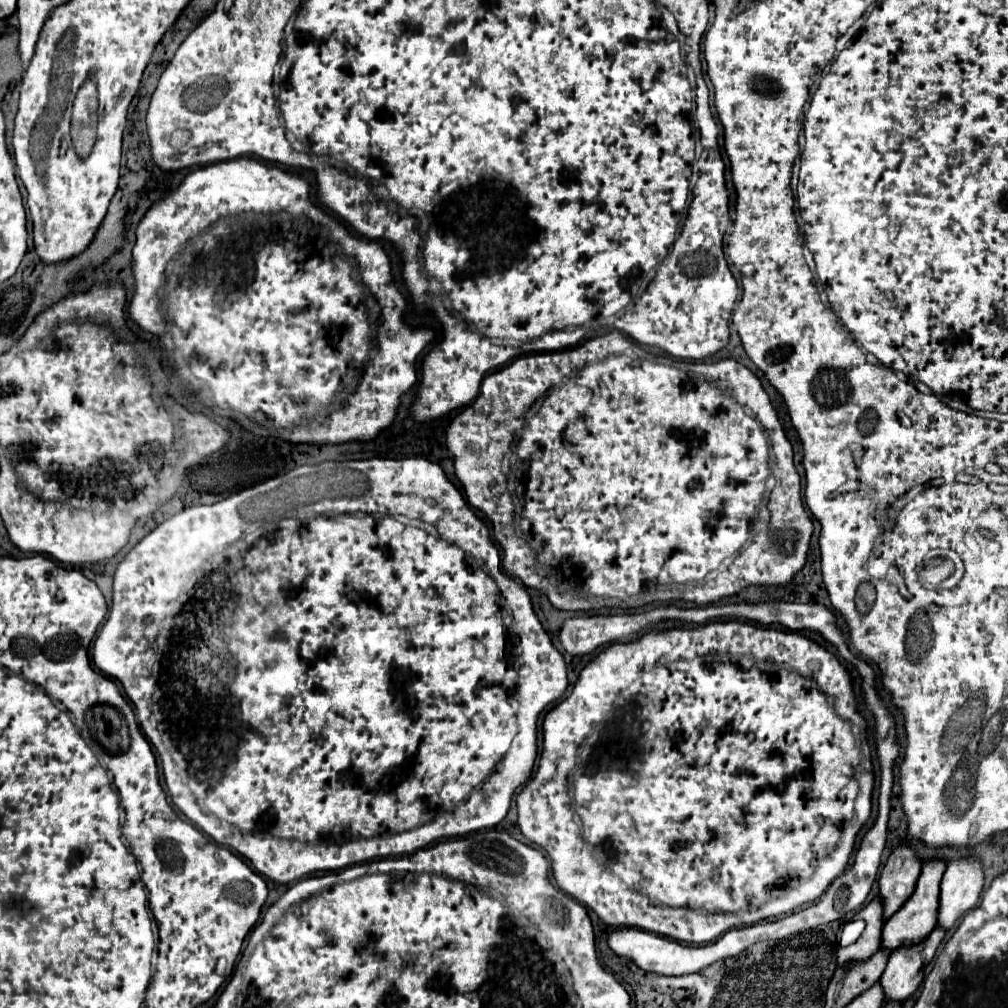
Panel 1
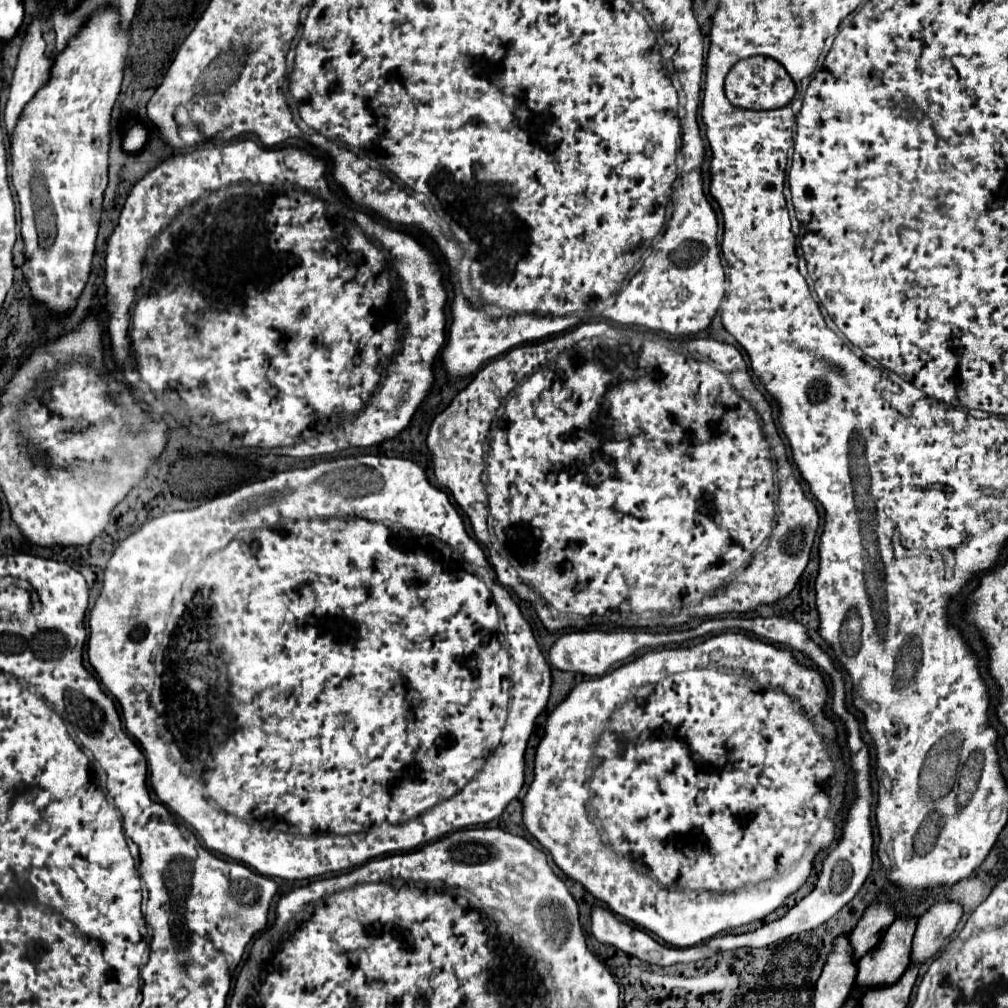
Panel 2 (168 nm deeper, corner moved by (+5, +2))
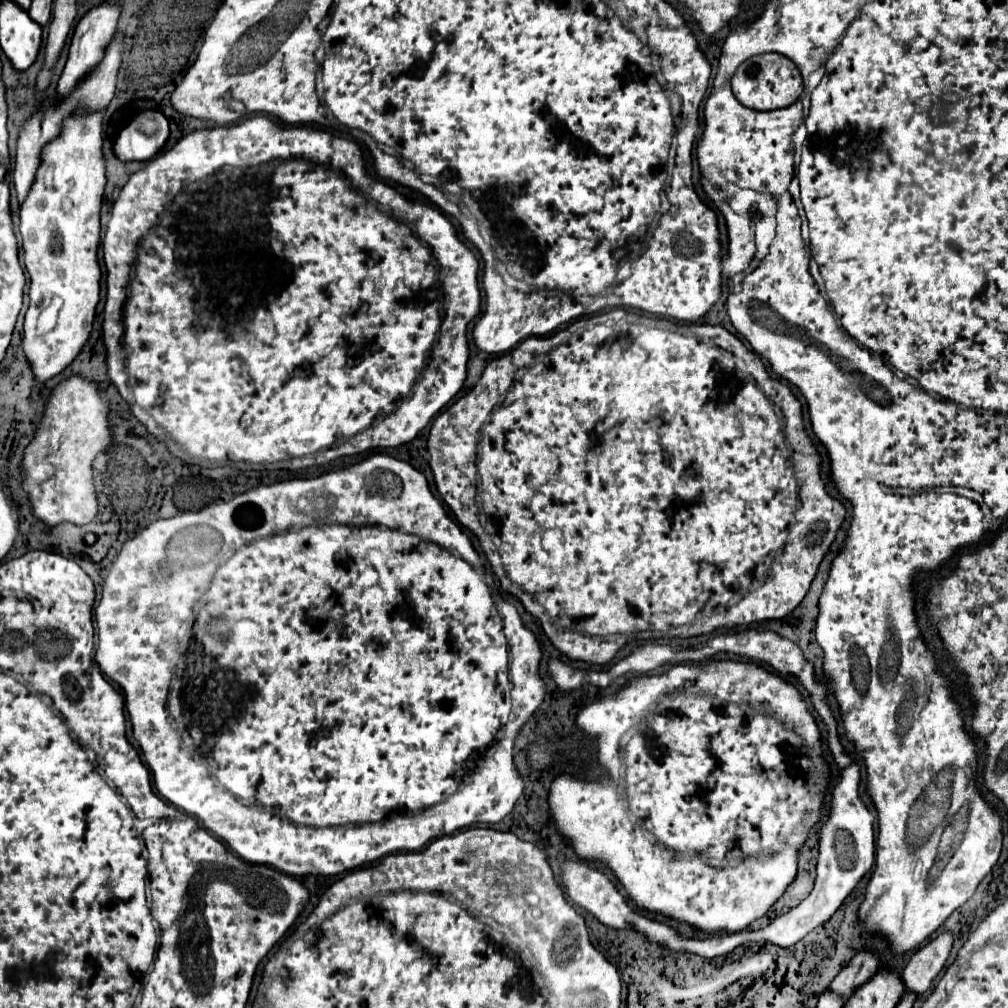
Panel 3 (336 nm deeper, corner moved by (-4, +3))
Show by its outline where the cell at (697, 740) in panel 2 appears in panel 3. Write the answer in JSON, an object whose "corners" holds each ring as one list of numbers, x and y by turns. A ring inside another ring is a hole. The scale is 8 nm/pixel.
{"corners":[[726,660,726,662,706,662,706,664,704,664,704,666,694,666,694,664,678,664,678,666,672,666,672,668,670,668,670,670,668,670,668,672,666,672,666,674,660,674,660,676,640,676,640,678,634,678,634,680,630,680,630,682,628,682,628,686,626,686,626,688,622,688,622,690,620,690,620,692,616,692,616,694,612,694,612,696,604,696,604,698,600,698,600,700,596,700,596,702,592,702,592,704,588,704,588,706,586,706,586,708,582,708,582,710,580,710,580,712,578,712,578,718,576,718,576,726,578,726,578,728,580,728,580,730,582,730,582,732,584,732,584,734,592,734,592,736,594,736,594,738,596,738,596,752,598,752,598,764,600,764,600,766,602,766,602,768,604,768,604,770,606,770,606,772,608,772,608,776,606,776,606,778,604,778,604,780,602,780,602,782,584,782,584,780,578,780,578,778,574,778,574,776,572,776,572,774,562,774,562,776,558,776,558,778,556,778,556,780,554,780,554,782,552,782,552,786,550,786,550,798,548,798,548,802,550,802,550,812,552,812,552,816,554,816,554,822,556,822,556,828,558,828,558,832,560,832,560,834,562,834,562,836,564,836,564,838,566,838,566,840,570,840,570,844,572,844,572,846,574,846,574,848,576,848,576,854,578,854,578,856,580,856,580,858,584,858,584,860,592,860,592,862,600,862,600,864,606,864,606,866,608,866,608,868,612,868,612,870,614,870,614,874,616,874,616,876,618,876,618,880,620,880,620,882,622,882,622,886,624,886,624,888,626,888,626,892,628,892,628,896,630,896,630,898,632,898,632,900,634,900,634,902,636,902,636,906,638,906,638,908,644,908,644,910,648,910,648,912,660,912,660,914,664,914,664,916,668,916,668,918,672,918,672,920,676,920,676,922,686,922,686,924,692,924,692,926,696,926,696,928,700,928,700,930,704,930,704,932,720,932,720,930,726,930,726,932,740,932,740,930,744,930,744,928,748,928,748,926,750,926,750,922,754,922,754,920,758,920,758,918,760,918,760,916,764,916,764,914,766,914,766,912,768,912,768,910,770,910,770,908,772,908,772,906,774,906,774,902,776,902,776,900,778,900,778,898,780,898,780,896,782,896,782,894,784,894,784,890,786,890,786,888,788,888,788,884,790,884,790,882,792,882,792,880,794,880,794,876,796,876,796,872,798,872,798,850,800,850,800,846,802,846,802,844,804,844,804,840,806,840,806,836,808,836,808,833,809,833,809,832,810,832,810,831,811,831,811,829,812,829,812,828,813,828,813,827,814,827,814,826,816,826,816,825,817,825,817,824,818,824,818,823,819,823,819,822,820,822,820,820,821,820,821,810,822,810,822,808,824,808,824,794,826,794,826,788,828,788,828,786,829,786,829,784,830,784,830,782,831,782,831,780,832,780,832,776,831,776,831,774,830,774,830,768,829,768,829,764,828,764,828,763,827,763,827,761,826,761,826,760,825,760,825,759,824,759,824,757,823,757,823,755,822,755,822,751,823,751,823,749,822,749,822,746,823,746,823,740,822,740,822,739,821,739,821,736,820,736,820,734,818,734,818,726,816,726,816,722,815,722,815,717,814,717,814,716,813,716,813,715,812,715,812,712,810,712,810,710,808,710,808,706,806,706,806,702,804,702,804,700,802,700,802,696,800,696,800,692,798,692,798,688,796,688,796,686,792,686,792,684,788,684,788,682,784,682,784,680,782,680,782,678,780,678,780,676,778,676,778,674,772,674,772,672,768,672,768,670,764,670,764,668,760,668,760,666,754,666,754,664,742,664,742,662,732,662,732,660],[688,692,690,692,690,694,688,694],[704,696,710,696,710,698,704,698],[720,700,722,700,722,702,720,702],[726,702,728,702,728,704,730,704,730,702,736,702,736,704,748,704,748,706,736,706,736,704,732,704,732,706,728,706,728,704,726,704],[758,704,760,704,760,706,764,706,764,710,766,710,766,712,768,712,768,714,760,714,760,710,752,710,752,706,758,706],[772,716,774,716,774,718,772,718],[776,716,778,716,778,718,776,718],[780,720,782,720,782,722,780,722],[610,766,612,766,612,768,610,768],[640,826,642,826,642,828,640,828],[798,826,802,826,802,828,810,828,810,830,796,830,796,828,798,828],[794,830,796,830,796,832,794,832],[792,832,794,832,794,834,792,834],[788,834,792,834,792,836,790,836,790,838,788,838,788,840,786,840,786,836,788,836],[658,842,660,842,660,844,658,844],[784,844,786,844,786,846,784,846],[666,846,668,846,668,848,670,848,670,850,668,850,668,848,666,848],[780,846,784,846,784,848,782,848,782,850,780,850],[672,850,674,850,674,852,676,852,676,854,686,854,686,858,678,858,678,856,674,856,674,852,672,852],[776,850,780,850,780,852,776,852],[772,852,776,852,776,854,772,854],[690,854,696,854,696,856,690,856],[752,854,758,854,758,856,752,856],[700,856,702,856,702,858,706,858,706,860,710,860,710,862,712,862,712,864,714,864,714,866,710,866,710,864,708,864,708,862,704,862,704,860,702,860,702,858,700,858],[744,856,750,856,750,858,744,858],[740,858,744,858,744,860,740,860],[738,860,740,860,740,862,738,862],[736,862,738,862,738,864,736,864],[730,864,736,864,736,866,730,866],[716,866,726,866,726,868,716,868]]}

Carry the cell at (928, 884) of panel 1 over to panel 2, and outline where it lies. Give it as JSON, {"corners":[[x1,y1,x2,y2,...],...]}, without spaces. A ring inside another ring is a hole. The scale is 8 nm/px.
{"corners":[[897,917,891,923,891,927,885,931,881,943,875,945,875,949,867,951,867,955,863,955,857,961,859,973,857,973,855,985,859,985,863,991,867,991,869,987,883,987,883,985,895,983,903,975,903,971,911,965,911,943,913,943,915,925,917,925,915,917]]}

